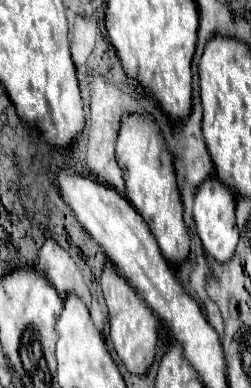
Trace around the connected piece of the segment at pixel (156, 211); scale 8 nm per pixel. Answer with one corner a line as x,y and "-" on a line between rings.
123,116
119,138
117,138
117,164
123,172
127,198
147,222
153,232
161,254
171,264
183,264
189,256
189,232
183,222
183,206
177,188
177,176
173,168
173,158
159,134
157,124
145,116

